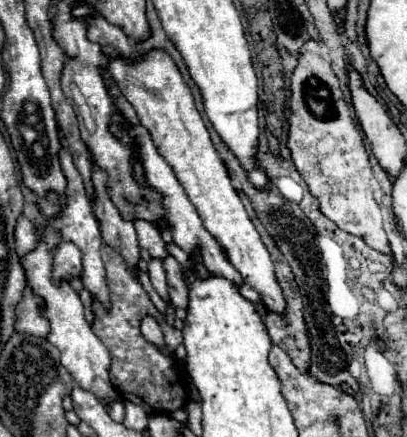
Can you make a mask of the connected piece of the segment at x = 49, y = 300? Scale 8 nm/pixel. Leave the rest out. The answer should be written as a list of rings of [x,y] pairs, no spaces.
[[[48,225],[44,235],[38,241],[38,247],[22,259],[22,265],[24,265],[26,279],[28,279],[30,287],[46,301],[44,315],[50,321],[48,341],[58,347],[58,351],[62,355],[60,363],[70,371],[70,375],[74,377],[74,381],[80,389],[94,393],[102,405],[112,405],[114,401],[124,401],[120,397],[120,393],[114,389],[112,381],[110,381],[110,373],[108,373],[110,361],[112,361],[110,351],[92,333],[92,327],[84,319],[84,307],[82,307],[80,297],[70,289],[70,285],[66,281],[62,285],[52,283],[52,249],[58,245],[58,241],[60,241],[58,231]]]

